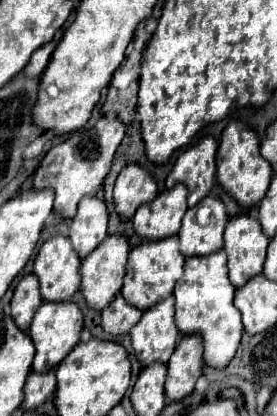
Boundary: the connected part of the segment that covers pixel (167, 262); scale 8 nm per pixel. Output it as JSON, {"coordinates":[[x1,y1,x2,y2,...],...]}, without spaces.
{"coordinates":[[178,237,172,241,158,241,156,245,148,245,142,241,130,251,128,265,126,265,126,275,124,275,124,287,122,287,122,297,136,309,146,311,172,295,172,289,182,275,184,267,184,255,178,249]]}

